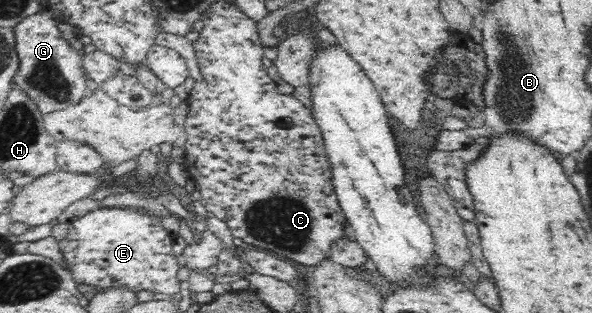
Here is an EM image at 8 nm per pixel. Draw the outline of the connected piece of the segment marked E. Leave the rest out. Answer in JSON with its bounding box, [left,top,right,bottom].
[59,204,184,295]

